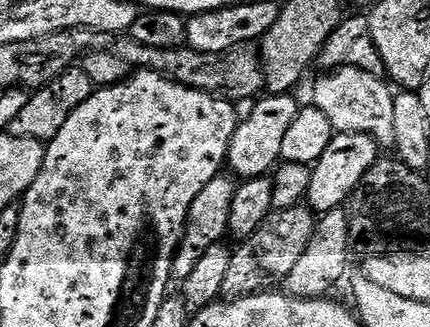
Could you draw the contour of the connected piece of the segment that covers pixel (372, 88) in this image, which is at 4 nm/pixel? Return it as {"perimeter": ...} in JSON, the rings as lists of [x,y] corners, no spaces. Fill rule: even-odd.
{"perimeter":[[[335,69],[326,72],[313,85],[312,104],[331,119],[337,133],[368,133],[378,146],[393,145],[395,139],[394,90],[382,78],[358,69]]]}

